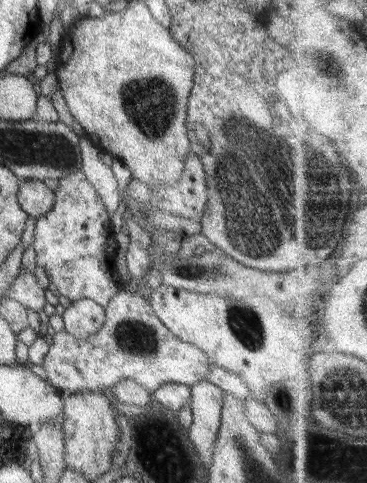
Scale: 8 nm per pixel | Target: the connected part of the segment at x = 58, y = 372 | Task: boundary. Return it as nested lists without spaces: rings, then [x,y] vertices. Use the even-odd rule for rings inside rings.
[[[126,289],[118,291],[118,294],[110,300],[105,310],[104,325],[94,336],[86,340],[76,340],[64,330],[53,337],[54,343],[40,365],[46,373],[46,383],[55,387],[64,396],[86,391],[108,394],[114,385],[123,380],[132,380],[149,392],[155,392],[161,385],[168,383],[187,385],[191,388],[196,383],[206,380],[210,365],[214,365],[201,349],[181,341],[164,327],[152,310],[150,300],[140,295],[132,295]]]

